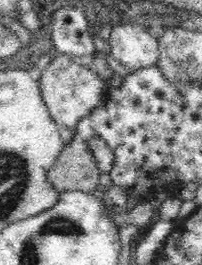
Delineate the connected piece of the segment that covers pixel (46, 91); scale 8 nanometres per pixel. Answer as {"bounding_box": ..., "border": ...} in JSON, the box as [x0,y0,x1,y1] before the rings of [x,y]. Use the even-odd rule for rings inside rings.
{"bounding_box":[39,53,107,127],"border":[[[61,53],[43,70],[39,84],[45,105],[60,127],[72,127],[88,116],[101,103],[107,86],[105,81],[100,79],[100,75],[94,73],[90,67],[76,63],[72,55]]]}

